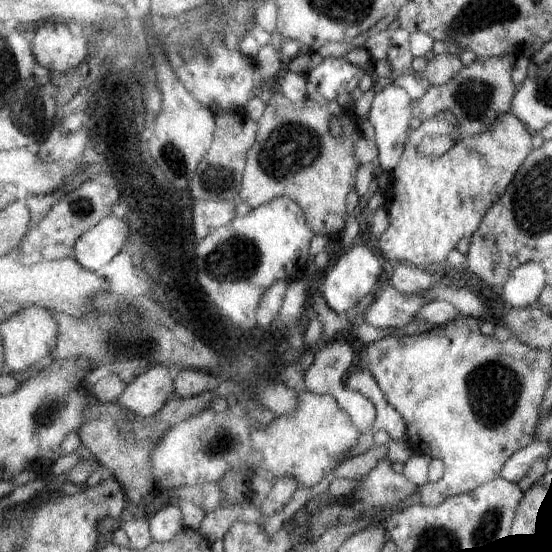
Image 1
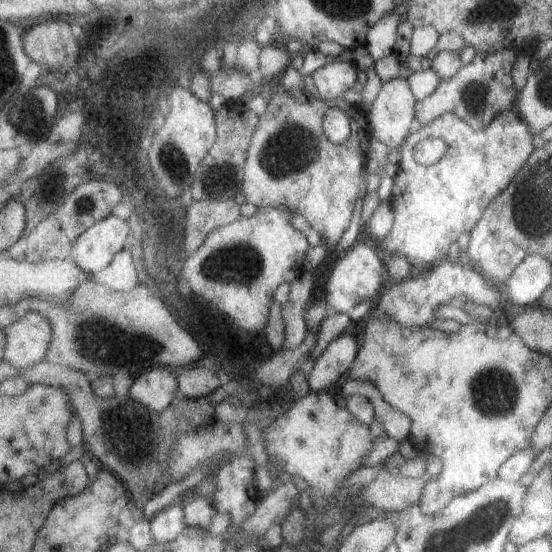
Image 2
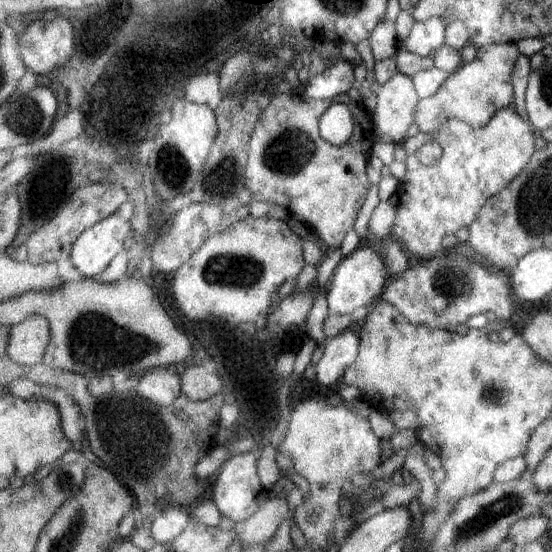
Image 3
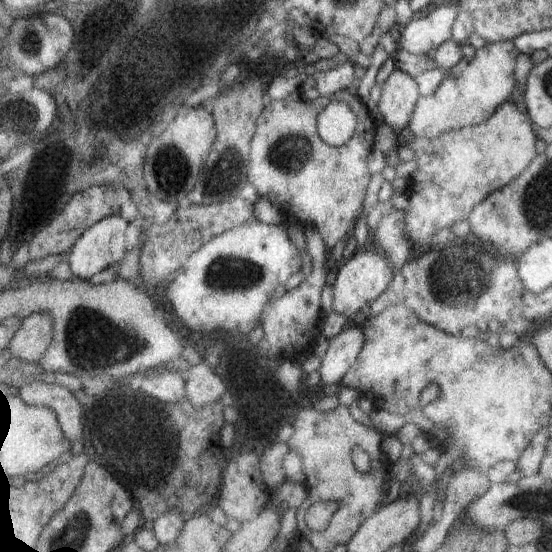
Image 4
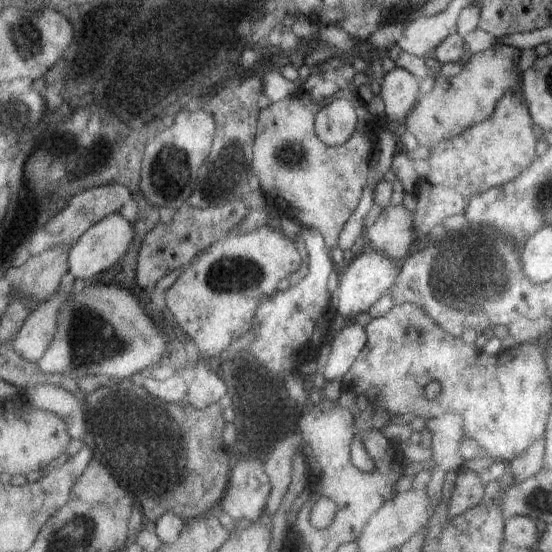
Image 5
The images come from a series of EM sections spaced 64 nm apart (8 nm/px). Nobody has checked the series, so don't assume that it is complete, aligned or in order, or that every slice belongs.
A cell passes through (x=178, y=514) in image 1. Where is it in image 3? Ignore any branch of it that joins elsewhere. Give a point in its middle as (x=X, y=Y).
(x=174, y=520)

